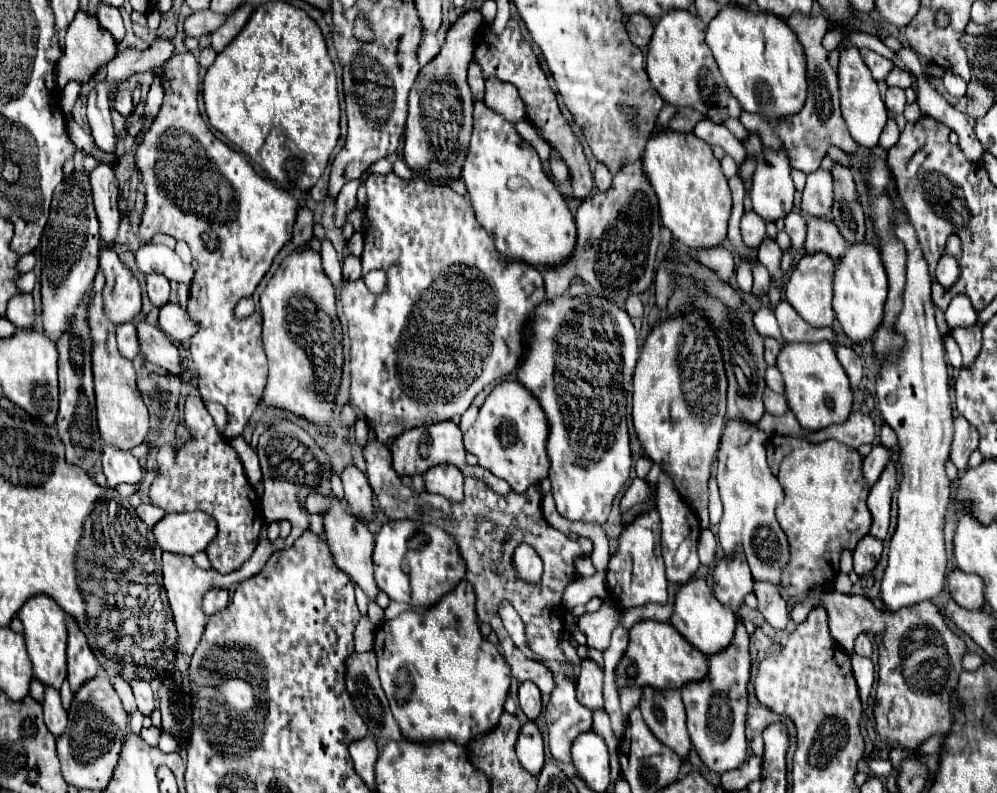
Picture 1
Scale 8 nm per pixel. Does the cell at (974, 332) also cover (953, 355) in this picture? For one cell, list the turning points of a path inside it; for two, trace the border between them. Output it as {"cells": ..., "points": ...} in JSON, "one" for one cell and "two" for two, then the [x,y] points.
{"cells":"two","points":[[950,335],[954,338],[954,341],[957,342],[959,348],[961,349],[963,361],[962,369]]}

